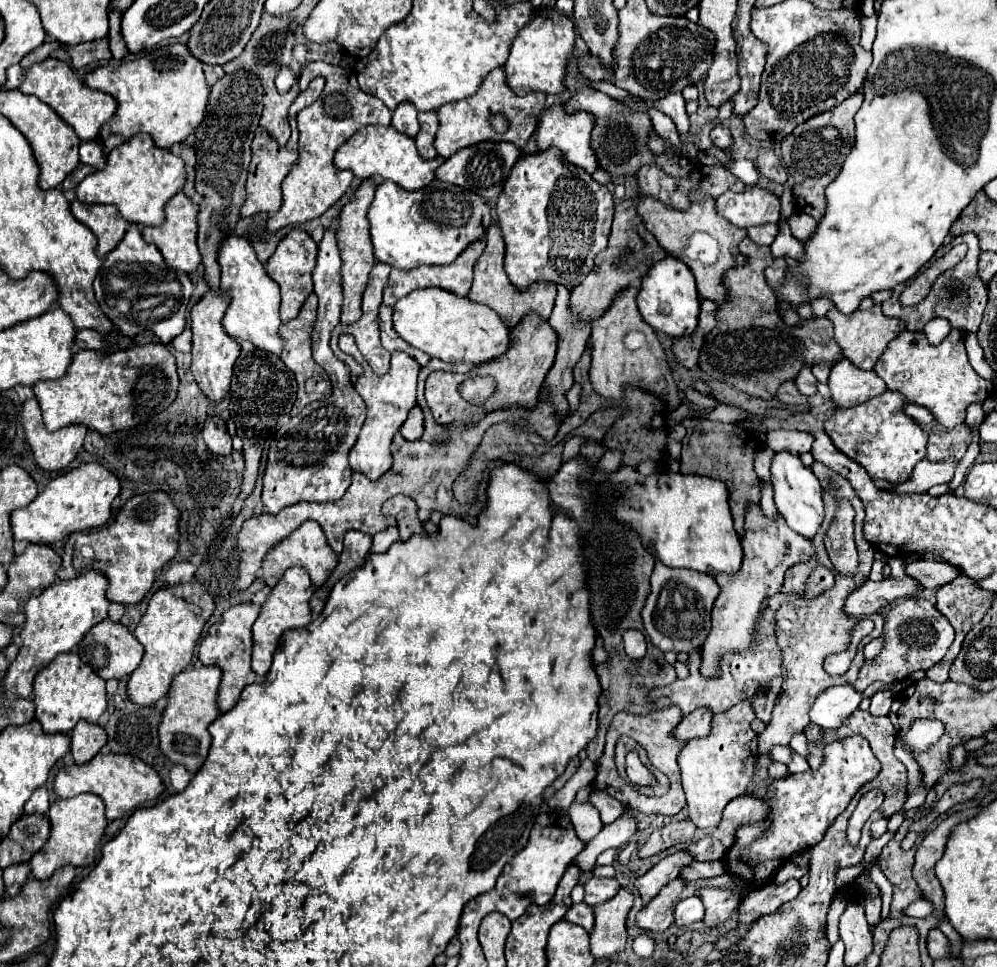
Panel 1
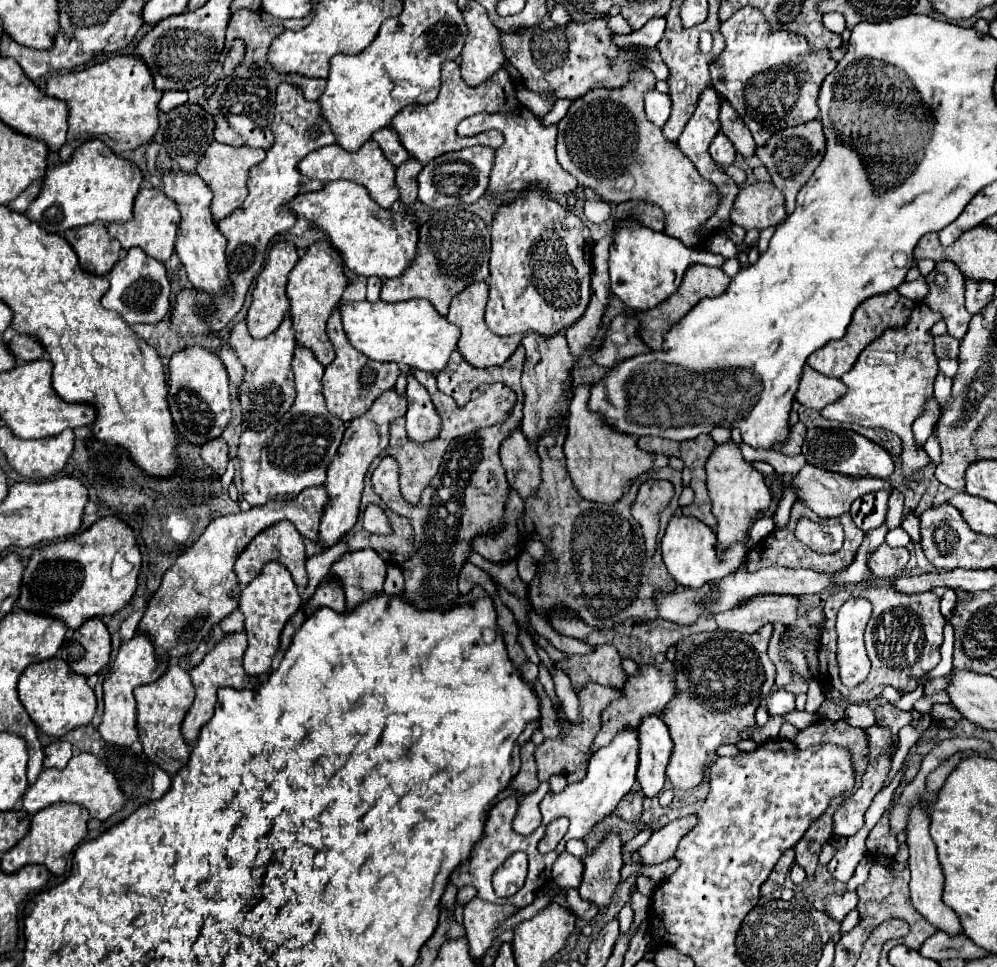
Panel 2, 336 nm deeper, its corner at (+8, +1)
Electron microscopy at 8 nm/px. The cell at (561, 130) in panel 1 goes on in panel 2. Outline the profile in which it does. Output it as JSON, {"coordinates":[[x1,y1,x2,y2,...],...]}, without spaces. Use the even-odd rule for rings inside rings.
{"coordinates":[[527,108,513,110,505,114,477,114,461,120,457,124,459,136,475,136,485,130,499,130,505,138,503,146,495,150,495,162,489,176,489,188,487,194,499,196,507,190,527,190,531,186,537,186,539,190,545,190,549,194,571,194,577,190,577,180,565,172,557,158,555,158,555,144,557,144,557,126,541,126,539,118,533,116]]}

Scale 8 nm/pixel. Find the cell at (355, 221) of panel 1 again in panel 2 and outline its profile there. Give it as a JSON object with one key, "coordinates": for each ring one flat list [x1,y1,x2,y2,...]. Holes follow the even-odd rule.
{"coordinates":[[327,240,315,242,289,272,287,298,289,298,289,316,295,328,295,342,303,348,309,348,321,366,331,364,335,356,333,346,325,332,325,324,333,308,339,304,345,288,347,288,347,276,343,272,341,256,337,254,337,250,333,250,333,246]]}

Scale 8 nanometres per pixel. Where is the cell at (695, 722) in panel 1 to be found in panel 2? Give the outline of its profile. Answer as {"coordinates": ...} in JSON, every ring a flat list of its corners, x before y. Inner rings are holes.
{"coordinates":[[647,716,639,726,639,768,637,782,643,796,653,798,663,790,665,768,671,756,671,736,659,716]]}

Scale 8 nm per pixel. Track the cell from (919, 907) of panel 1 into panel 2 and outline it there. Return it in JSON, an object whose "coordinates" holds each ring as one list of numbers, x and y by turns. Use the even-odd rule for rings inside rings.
{"coordinates":[[856,909,849,912,849,914,847,914,843,922,841,922,840,931,833,936,832,941,834,942,834,944,836,944,839,941,840,935,852,930,852,928,854,928,858,924,858,922,859,922,859,912,857,912]]}

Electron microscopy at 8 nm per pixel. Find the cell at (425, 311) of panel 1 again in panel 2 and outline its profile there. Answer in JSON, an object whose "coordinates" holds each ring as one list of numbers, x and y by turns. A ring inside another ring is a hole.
{"coordinates":[[405,300,405,302,341,302,339,314,343,330,351,346,363,352,367,358,377,362,397,362,409,368,439,372,449,362,451,352,459,342,459,328,437,314,427,300]]}

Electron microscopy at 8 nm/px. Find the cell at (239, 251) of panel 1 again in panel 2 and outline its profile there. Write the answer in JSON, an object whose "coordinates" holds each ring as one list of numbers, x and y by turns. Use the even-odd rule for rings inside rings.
{"coordinates":[[165,170,161,176,163,192,175,200,181,212,179,234,175,240,175,254,179,256,181,264,185,266,187,278,193,288,201,288,211,294,229,292,229,272,225,266,225,246,227,240,217,230,215,220,211,218,211,190,209,186,195,174,195,172,181,172,181,170]]}

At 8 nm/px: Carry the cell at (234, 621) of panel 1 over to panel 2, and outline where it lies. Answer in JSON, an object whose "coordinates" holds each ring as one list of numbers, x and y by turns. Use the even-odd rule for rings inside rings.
{"coordinates":[[237,632,237,634,229,634,225,636,205,658,203,662,193,668,189,674,191,674,191,680,193,680,193,686,195,686,195,702,191,704,185,720,183,720,183,726,181,726,181,732,183,732,183,738,185,742,191,746,195,744,197,736,199,736,199,730,201,726,213,716,215,712,215,702,217,702,217,690,221,686,231,686,235,690,247,690,247,688,255,688,259,682,255,676,249,676,245,670,243,670,243,664,241,664,241,658,243,658,243,652,247,648,247,634,245,632]]}

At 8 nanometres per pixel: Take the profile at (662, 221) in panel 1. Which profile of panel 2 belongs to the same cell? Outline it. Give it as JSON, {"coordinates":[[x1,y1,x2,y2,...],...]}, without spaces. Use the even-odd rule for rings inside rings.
{"coordinates":[[637,68,633,80,617,90,591,90,571,102,567,116,559,122,557,160,573,174,583,188,591,188,601,200,621,204,625,200,649,200,665,212,665,234,679,238,685,246,697,246,699,228,717,212,721,192,701,178,691,160,669,144,661,128,647,120,643,94,655,86,655,76,647,68]]}

